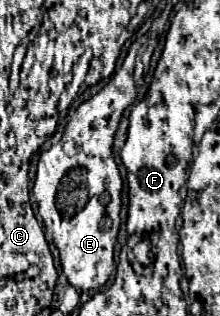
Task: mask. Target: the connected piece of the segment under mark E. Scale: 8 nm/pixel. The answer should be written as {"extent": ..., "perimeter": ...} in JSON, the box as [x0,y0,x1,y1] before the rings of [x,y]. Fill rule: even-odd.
{"extent":[34,63,138,293],"perimeter":[[[128,63],[128,81],[112,81],[92,99],[82,103],[70,117],[62,139],[40,155],[34,197],[44,219],[46,231],[52,233],[60,251],[62,271],[70,285],[80,293],[102,287],[114,269],[114,243],[120,229],[122,177],[112,155],[112,141],[120,117],[136,99],[138,85]],[[76,167],[86,171],[74,171]]]}

